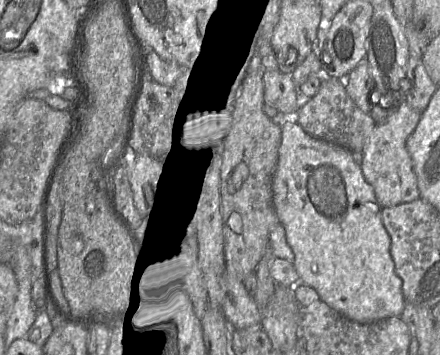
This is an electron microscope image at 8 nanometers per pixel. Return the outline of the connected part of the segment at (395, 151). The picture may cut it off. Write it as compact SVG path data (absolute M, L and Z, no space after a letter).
M404 100L391 116L375 125L361 151L360 168L363 178L372 187L382 208L394 207L420 198L416 174L406 148L406 142L414 132L420 116Z

